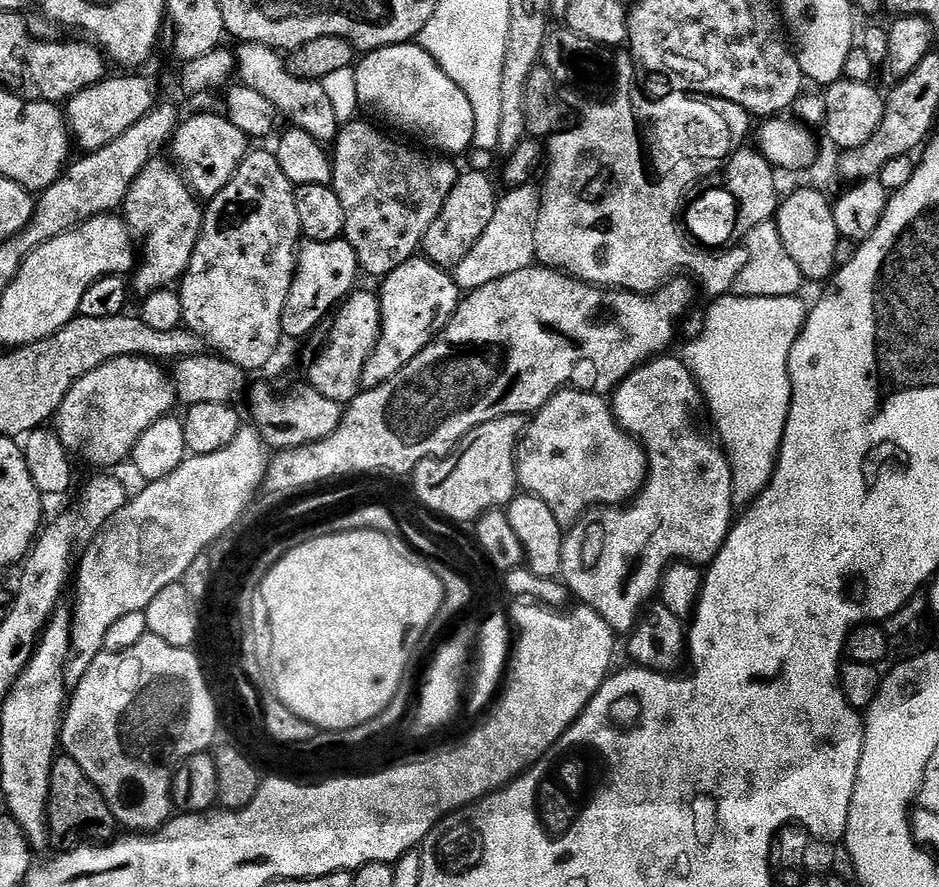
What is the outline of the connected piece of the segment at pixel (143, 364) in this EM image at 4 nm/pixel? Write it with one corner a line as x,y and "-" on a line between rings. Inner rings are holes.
123,356
90,370
90,374
74,382
54,417
54,431
64,447
69,450
85,448
96,464
120,464
123,460
127,461
136,449
138,438
142,438
142,434
146,434
154,422
169,415
173,411
172,407
177,407
175,383
170,379
169,373
167,376
160,368
163,367
147,356

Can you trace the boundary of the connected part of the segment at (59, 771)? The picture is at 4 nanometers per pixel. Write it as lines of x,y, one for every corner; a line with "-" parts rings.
67,754
57,755
50,770
50,794
48,795
48,835
51,843
57,844
57,849
60,850
71,850
81,846
104,846
117,835
116,831
118,831
116,815
110,810
98,786
90,782
86,770
82,770
82,766
78,766
78,762
74,762
74,758
70,758

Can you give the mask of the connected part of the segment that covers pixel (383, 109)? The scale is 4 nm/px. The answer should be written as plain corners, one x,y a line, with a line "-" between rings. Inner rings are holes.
419,43
391,44
363,53
355,65
356,103
369,108
396,128
417,136
440,154
467,153
474,138
474,110
470,98
438,66

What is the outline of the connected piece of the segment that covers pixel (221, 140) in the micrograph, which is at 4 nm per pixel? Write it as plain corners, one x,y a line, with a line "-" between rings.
208,112
205,116
192,116
187,120
188,117
177,127
176,134
170,141
171,159
193,193
201,201
207,202
234,178
238,166
250,151
250,138
238,130
238,126
234,126
234,122
230,122
224,114
215,116

